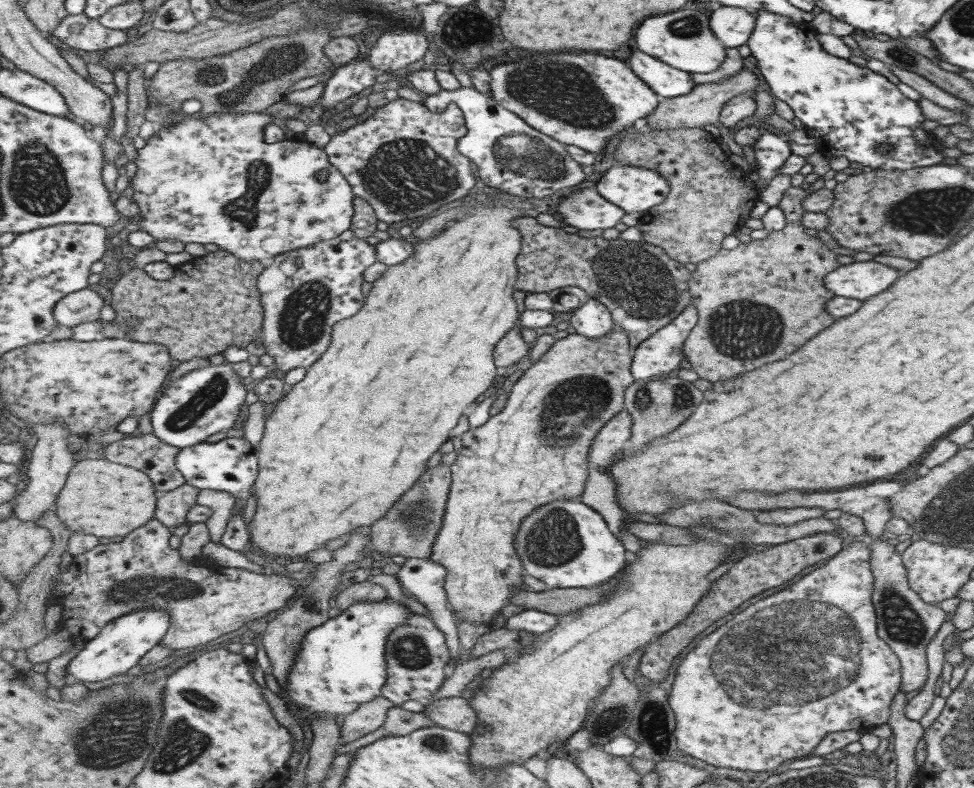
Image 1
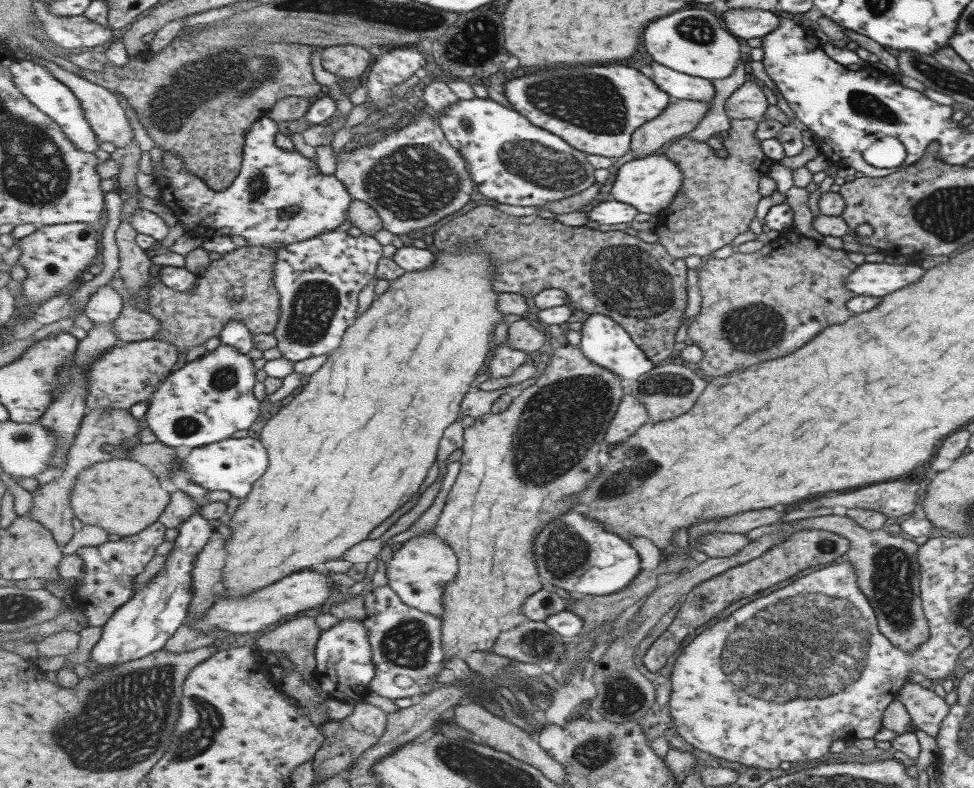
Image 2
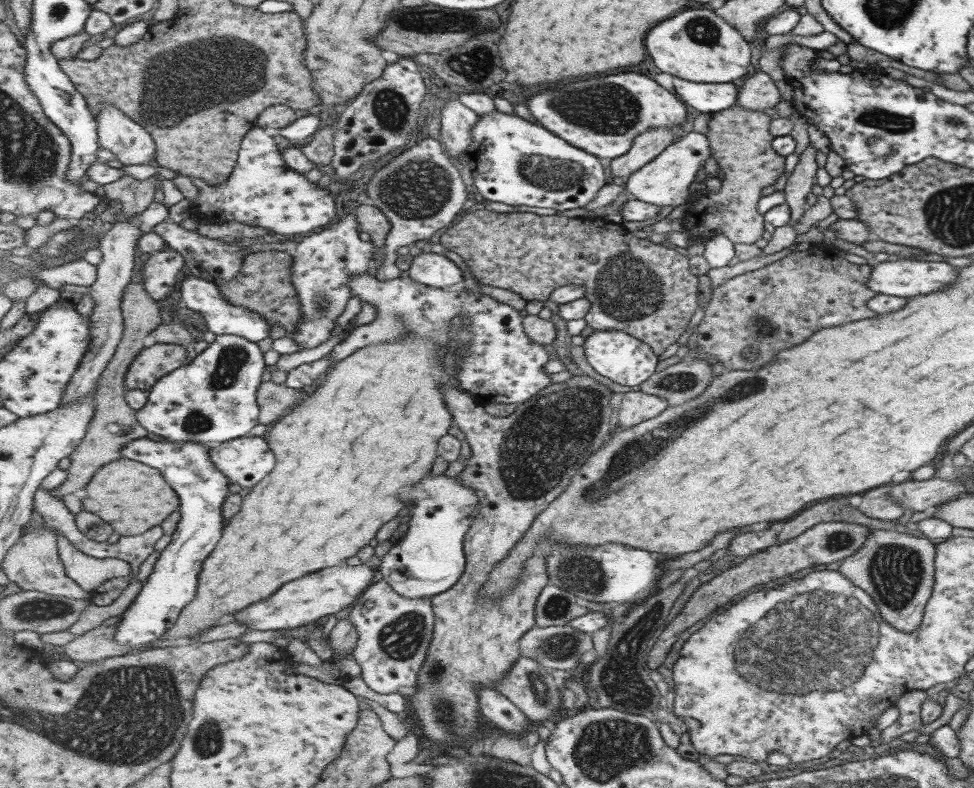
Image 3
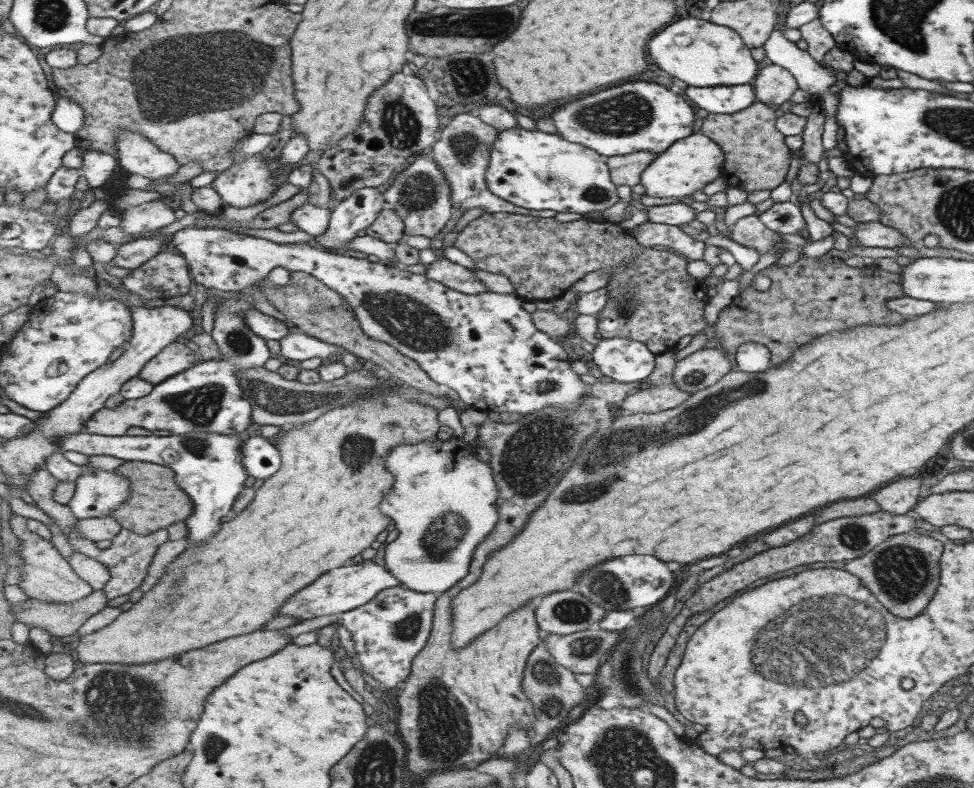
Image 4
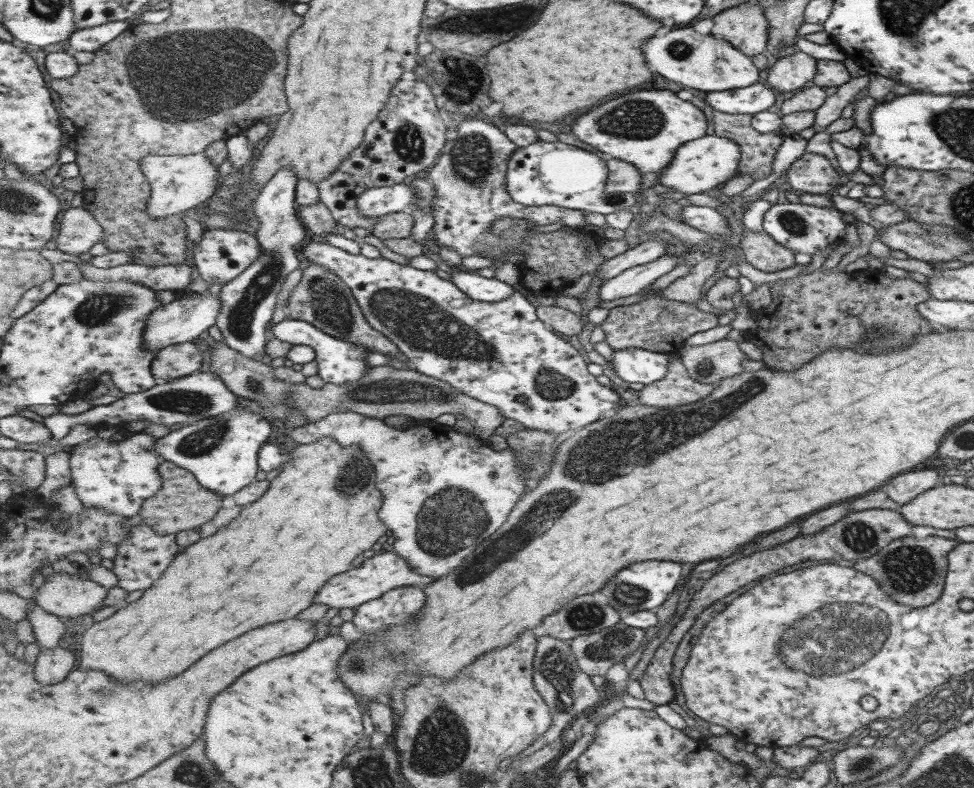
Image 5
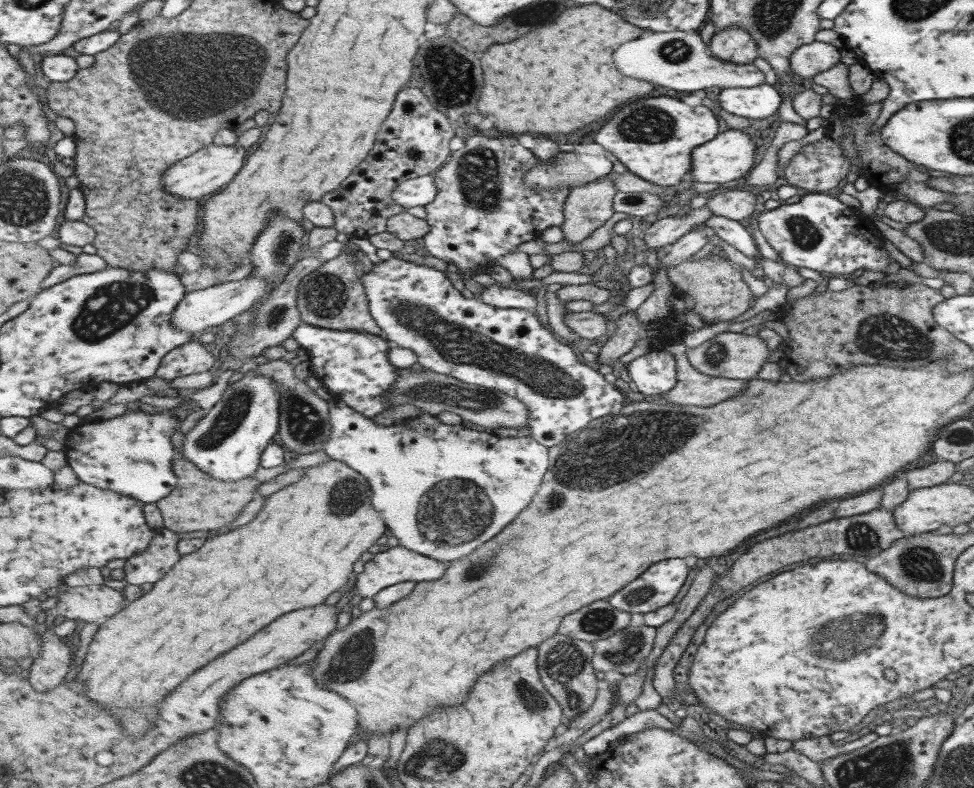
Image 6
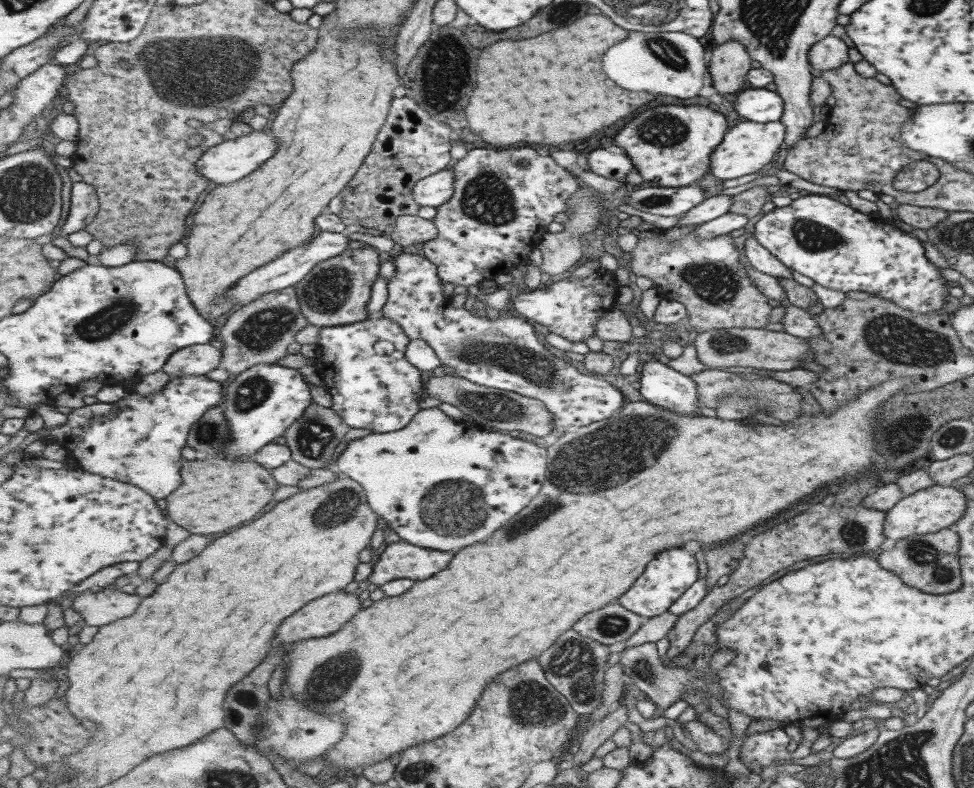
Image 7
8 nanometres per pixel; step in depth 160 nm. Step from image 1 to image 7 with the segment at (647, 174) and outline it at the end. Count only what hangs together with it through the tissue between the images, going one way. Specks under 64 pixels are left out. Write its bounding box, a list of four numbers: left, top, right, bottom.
[711,120,784,180]

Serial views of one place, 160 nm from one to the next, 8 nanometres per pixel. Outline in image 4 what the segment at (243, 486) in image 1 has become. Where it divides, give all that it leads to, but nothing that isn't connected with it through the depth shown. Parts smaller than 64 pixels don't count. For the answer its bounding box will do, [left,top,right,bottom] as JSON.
[242,436,282,481]

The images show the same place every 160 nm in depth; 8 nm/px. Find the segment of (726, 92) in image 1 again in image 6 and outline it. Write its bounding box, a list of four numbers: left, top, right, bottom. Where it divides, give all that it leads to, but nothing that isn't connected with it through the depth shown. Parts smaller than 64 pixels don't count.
[561,175,618,244]

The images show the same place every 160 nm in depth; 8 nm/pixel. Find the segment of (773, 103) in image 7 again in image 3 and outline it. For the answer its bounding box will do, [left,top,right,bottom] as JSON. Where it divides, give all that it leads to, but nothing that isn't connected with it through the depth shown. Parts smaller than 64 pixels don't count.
[672,75,739,113]

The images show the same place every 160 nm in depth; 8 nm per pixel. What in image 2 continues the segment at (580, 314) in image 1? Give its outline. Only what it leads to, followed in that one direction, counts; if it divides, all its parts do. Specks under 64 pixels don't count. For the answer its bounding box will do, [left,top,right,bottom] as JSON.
[582,314,657,384]

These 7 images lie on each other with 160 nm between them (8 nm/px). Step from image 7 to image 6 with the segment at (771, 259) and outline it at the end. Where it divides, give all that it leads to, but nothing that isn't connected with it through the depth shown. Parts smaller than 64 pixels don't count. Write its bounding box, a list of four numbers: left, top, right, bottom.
[702,215,761,258]

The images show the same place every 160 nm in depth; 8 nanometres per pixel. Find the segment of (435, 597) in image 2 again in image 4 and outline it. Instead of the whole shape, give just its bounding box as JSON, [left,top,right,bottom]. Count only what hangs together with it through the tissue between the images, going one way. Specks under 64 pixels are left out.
[383,438,501,595]

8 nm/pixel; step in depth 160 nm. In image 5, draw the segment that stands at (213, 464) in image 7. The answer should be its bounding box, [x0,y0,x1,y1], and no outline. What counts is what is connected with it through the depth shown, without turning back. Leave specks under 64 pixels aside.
[140,461,232,536]

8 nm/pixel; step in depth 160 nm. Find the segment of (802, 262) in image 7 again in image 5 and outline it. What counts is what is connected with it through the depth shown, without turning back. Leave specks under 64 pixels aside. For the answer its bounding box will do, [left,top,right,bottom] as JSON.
[762,203,845,257]

